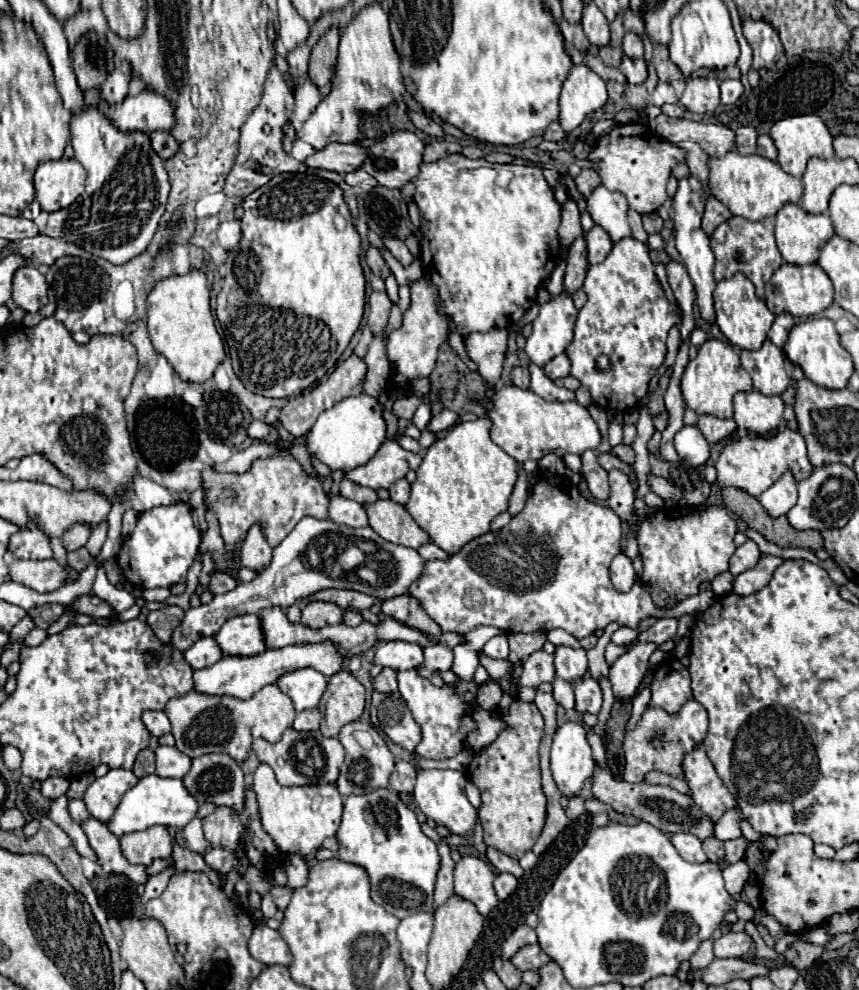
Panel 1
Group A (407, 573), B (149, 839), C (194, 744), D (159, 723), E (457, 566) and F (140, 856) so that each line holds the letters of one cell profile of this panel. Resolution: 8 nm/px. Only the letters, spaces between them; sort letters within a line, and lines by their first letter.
A
B F
C
D
E

